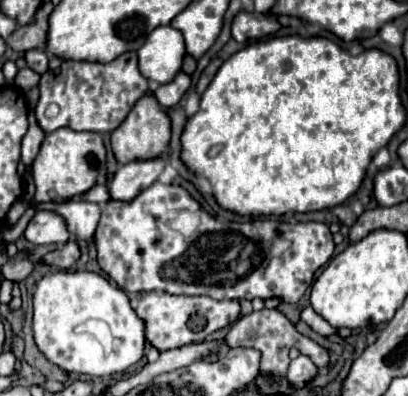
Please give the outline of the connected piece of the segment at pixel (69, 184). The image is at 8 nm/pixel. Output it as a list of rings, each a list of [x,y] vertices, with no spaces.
[[[61,127],[53,133],[47,133],[37,159],[33,161],[33,181],[37,185],[35,201],[55,201],[63,203],[75,195],[89,191],[101,171],[105,169],[105,145],[97,133],[77,133]]]

